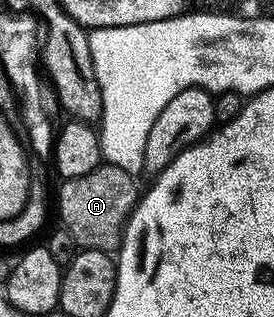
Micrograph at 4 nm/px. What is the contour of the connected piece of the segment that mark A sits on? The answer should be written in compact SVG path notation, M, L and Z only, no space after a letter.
M104 162L85 177L64 179L59 187L59 219L62 230L68 231L73 241L88 251L114 252L123 241L127 218L140 198L140 188L135 188L136 176Z

